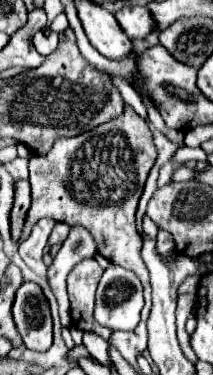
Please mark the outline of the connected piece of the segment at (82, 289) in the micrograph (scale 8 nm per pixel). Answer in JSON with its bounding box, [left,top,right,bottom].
[68,259,110,339]

